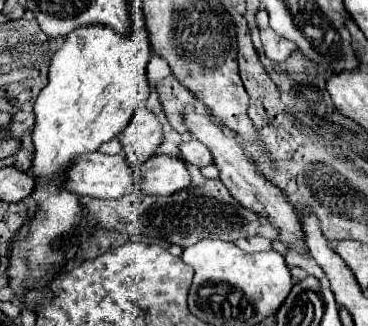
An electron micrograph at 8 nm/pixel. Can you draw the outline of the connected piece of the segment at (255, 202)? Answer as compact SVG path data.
M188 105L186 111L184 111L184 125L186 125L186 129L188 129L198 141L202 141L202 143L212 151L214 163L216 163L216 167L218 167L218 171L220 171L220 179L222 179L222 183L228 187L228 191L232 193L232 197L234 197L240 205L244 205L246 209L254 211L260 219L264 219L266 223L270 223L270 225L278 231L278 239L280 239L286 247L296 249L296 251L300 251L300 253L306 253L308 249L306 249L306 245L304 245L304 237L302 237L302 227L300 227L300 217L298 217L298 213L296 213L294 207L286 201L286 197L282 195L282 191L280 191L276 185L272 185L272 183L256 169L256 165L244 155L242 147L234 145L236 141L230 141L230 139L234 139L234 137L224 135L224 131L222 131L222 127L220 127L218 123L214 123L208 115L196 113L190 105Z

